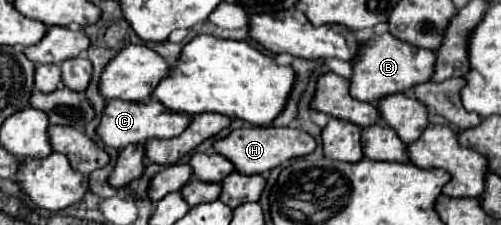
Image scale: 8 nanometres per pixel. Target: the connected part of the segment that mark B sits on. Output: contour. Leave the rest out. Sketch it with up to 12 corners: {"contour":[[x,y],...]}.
{"contour":[[374,33],[352,61],[358,101],[430,79],[436,53]]}

